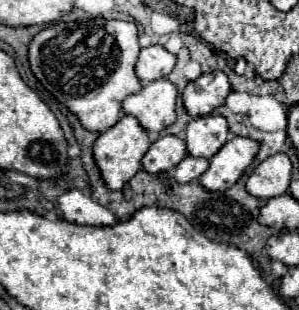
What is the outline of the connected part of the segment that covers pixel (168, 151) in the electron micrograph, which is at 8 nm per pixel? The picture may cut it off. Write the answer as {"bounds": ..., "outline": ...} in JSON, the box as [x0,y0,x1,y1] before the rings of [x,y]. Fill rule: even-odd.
{"bounds":[141,135,187,173],"outline":[[[177,135],[159,137],[141,159],[147,173],[163,173],[177,167],[187,157],[185,141]]]}

